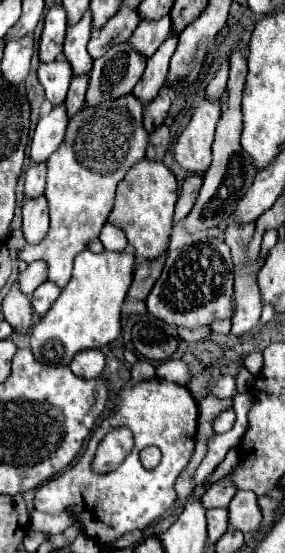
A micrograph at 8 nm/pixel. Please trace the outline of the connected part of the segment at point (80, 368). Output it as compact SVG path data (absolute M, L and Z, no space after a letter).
M89 350L89 352L79 352L79 354L73 358L73 362L71 362L69 368L71 368L79 378L87 378L87 380L99 378L101 372L103 372L103 368L105 368L105 356L103 356L101 350L97 350L97 352L93 352L93 350Z

